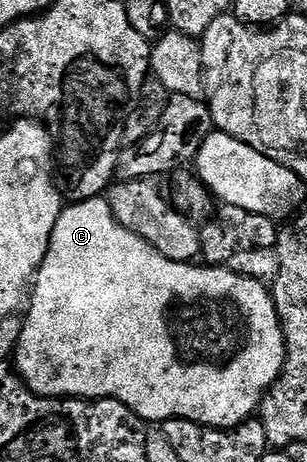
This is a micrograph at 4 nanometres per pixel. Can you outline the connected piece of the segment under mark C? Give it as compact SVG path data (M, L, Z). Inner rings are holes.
M105 197L89 198L83 202L75 202L67 205L63 209L60 220L56 220L56 228L52 232L52 240L48 252L42 261L42 267L38 269L38 277L35 278L32 287L32 293L28 298L28 309L24 314L22 323L22 335L18 341L18 349L16 351L16 369L18 375L22 377L26 387L33 394L39 394L41 398L84 398L87 400L97 400L99 398L114 398L118 402L124 403L128 408L132 408L132 412L136 412L139 418L150 424L161 424L167 422L169 418L187 418L193 422L198 422L202 426L215 426L218 430L232 430L242 422L251 421L250 414L259 409L262 405L262 397L266 391L274 385L278 377L282 375L282 369L286 363L286 341L282 335L282 321L278 319L278 310L274 307L274 296L269 285L257 282L256 279L250 279L248 276L238 275L236 272L227 269L225 266L208 266L205 264L195 264L194 262L177 262L176 260L168 260L168 256L164 256L156 248L152 248L152 244L148 244L148 240L144 240L140 236L136 236L136 232L128 232L128 228L124 228L116 220L116 216L112 216L112 208L107 204Z

